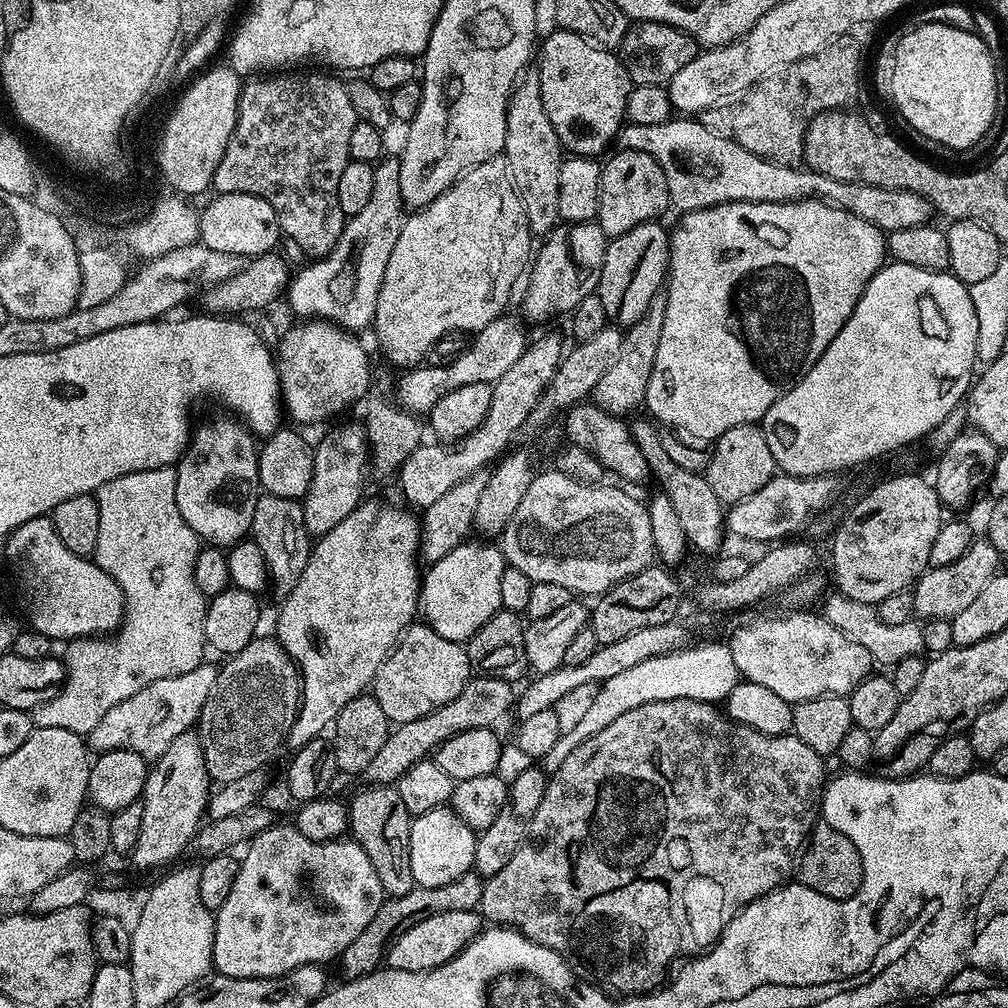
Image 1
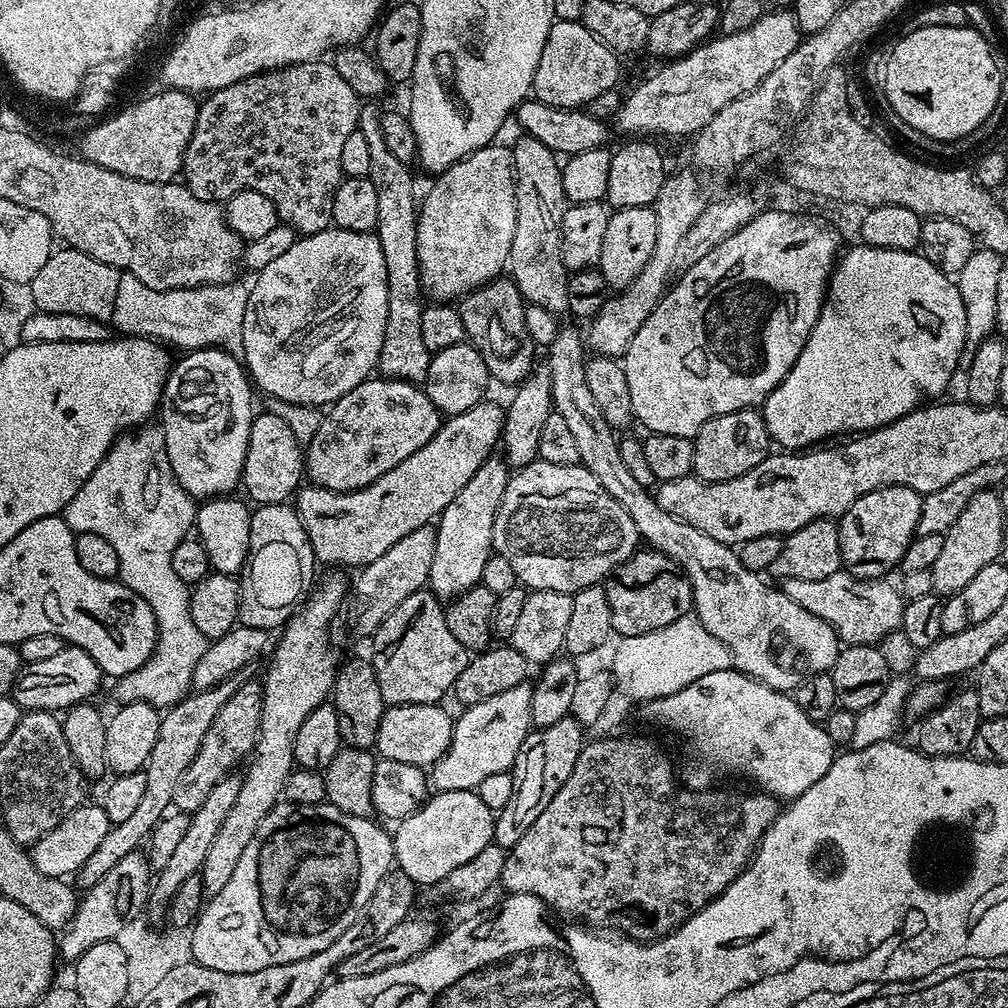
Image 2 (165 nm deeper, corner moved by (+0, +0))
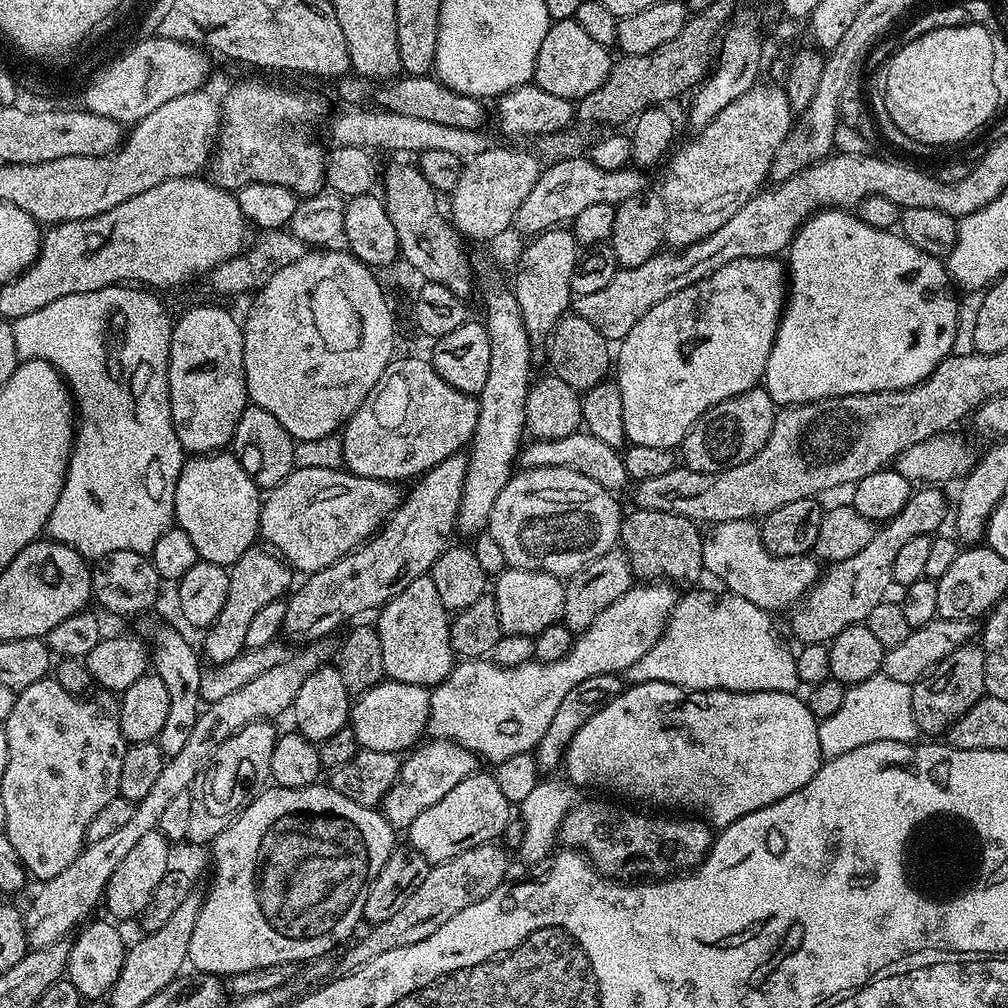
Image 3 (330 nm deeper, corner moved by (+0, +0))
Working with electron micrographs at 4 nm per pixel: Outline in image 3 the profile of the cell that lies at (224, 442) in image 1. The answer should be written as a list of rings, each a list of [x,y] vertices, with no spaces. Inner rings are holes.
[[[200,304],[197,308],[192,308],[189,312],[182,313],[177,320],[175,317],[168,338],[168,378],[166,387],[170,390],[172,434],[178,438],[181,449],[188,454],[211,454],[217,450],[227,449],[234,438],[234,430],[238,426],[238,418],[242,418],[242,410],[247,408],[250,403],[246,378],[244,377],[244,329],[241,321],[239,319],[235,320],[226,309],[219,308],[216,304]]]

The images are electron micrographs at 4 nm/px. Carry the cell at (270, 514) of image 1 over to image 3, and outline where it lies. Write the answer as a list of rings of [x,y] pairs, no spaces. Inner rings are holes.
[[[264,546],[248,548],[246,554],[242,554],[242,558],[238,558],[238,562],[230,566],[230,591],[226,594],[222,614],[218,614],[211,626],[203,629],[203,659],[209,665],[215,666],[238,658],[240,653],[245,651],[246,630],[250,627],[250,621],[256,617],[258,610],[289,595],[293,587],[292,576],[294,577],[293,569],[275,551]]]

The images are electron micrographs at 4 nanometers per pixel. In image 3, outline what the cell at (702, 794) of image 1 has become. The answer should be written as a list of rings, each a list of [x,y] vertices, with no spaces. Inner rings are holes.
[[[588,800],[585,804],[577,803],[566,814],[561,823],[558,840],[569,849],[582,852],[588,863],[609,878],[668,878],[685,870],[695,869],[703,862],[712,848],[714,832],[705,821],[699,818],[680,818],[675,820],[672,814],[643,816],[640,812],[631,812],[628,808],[619,808],[616,804],[603,804],[600,800]]]

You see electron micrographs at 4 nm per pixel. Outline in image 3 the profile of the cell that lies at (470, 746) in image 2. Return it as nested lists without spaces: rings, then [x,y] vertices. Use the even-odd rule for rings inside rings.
[[[431,739],[421,743],[403,757],[398,778],[384,796],[384,817],[390,821],[393,829],[407,830],[414,818],[422,814],[422,810],[430,810],[434,802],[442,802],[442,798],[446,798],[446,794],[450,794],[458,782],[474,775],[477,770],[478,757],[454,742]]]

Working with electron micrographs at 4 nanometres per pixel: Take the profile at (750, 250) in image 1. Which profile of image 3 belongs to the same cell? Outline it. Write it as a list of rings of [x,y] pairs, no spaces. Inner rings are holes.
[[[759,256],[726,262],[714,274],[678,290],[678,294],[651,308],[624,336],[624,353],[621,356],[619,353],[614,364],[622,390],[627,443],[675,449],[683,445],[686,434],[708,408],[757,387],[763,381],[785,303],[785,265],[777,257]]]

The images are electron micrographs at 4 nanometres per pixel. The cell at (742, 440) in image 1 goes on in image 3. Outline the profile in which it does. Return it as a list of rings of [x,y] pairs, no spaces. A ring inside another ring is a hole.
[[[757,386],[737,396],[726,398],[726,402],[718,402],[713,408],[708,408],[706,414],[702,414],[698,418],[692,431],[686,434],[682,445],[683,467],[699,472],[721,472],[754,458],[754,454],[758,454],[758,450],[762,450],[762,446],[766,446],[766,442],[770,438],[777,411],[778,405],[773,402],[763,386]]]

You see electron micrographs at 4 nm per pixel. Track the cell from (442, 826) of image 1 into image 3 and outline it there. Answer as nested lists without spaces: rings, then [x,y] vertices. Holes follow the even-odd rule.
[[[477,770],[474,775],[467,776],[465,780],[458,782],[458,786],[454,786],[454,790],[450,790],[450,794],[446,794],[446,798],[442,798],[442,802],[434,802],[434,806],[430,806],[430,810],[422,810],[422,814],[418,814],[418,818],[414,818],[414,822],[406,830],[407,843],[414,850],[418,850],[418,854],[422,854],[429,865],[441,864],[474,846],[499,841],[503,831],[506,830],[508,820],[513,816],[513,805],[503,797],[495,775],[488,773],[487,776],[484,770]]]

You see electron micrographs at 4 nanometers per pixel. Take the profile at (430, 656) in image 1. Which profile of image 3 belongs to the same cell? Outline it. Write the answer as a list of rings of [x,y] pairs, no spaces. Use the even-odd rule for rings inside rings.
[[[431,575],[414,578],[398,595],[379,609],[380,617],[374,620],[378,642],[382,642],[382,666],[387,679],[410,682],[414,686],[433,689],[449,676],[454,667],[454,653],[450,646],[450,613],[442,606],[438,590],[434,587]]]

